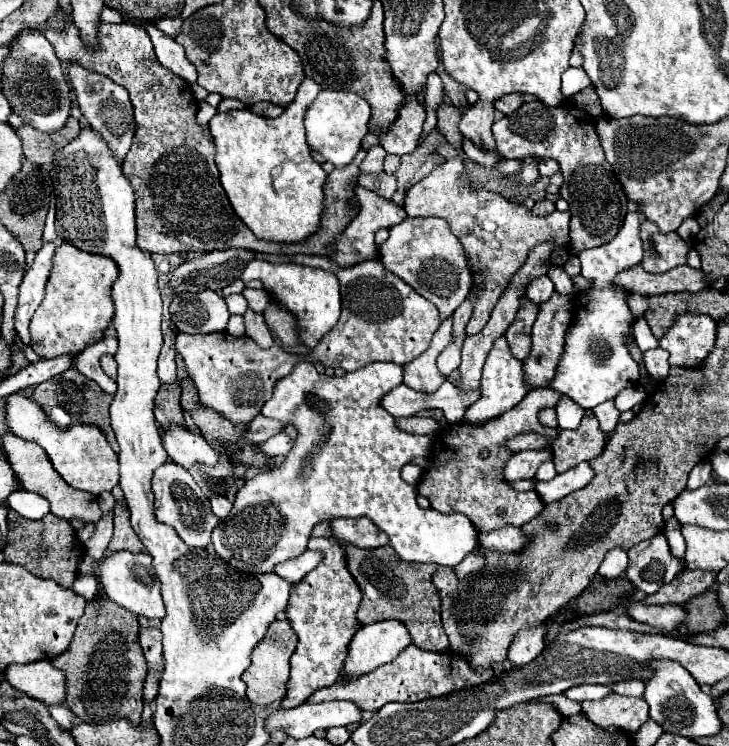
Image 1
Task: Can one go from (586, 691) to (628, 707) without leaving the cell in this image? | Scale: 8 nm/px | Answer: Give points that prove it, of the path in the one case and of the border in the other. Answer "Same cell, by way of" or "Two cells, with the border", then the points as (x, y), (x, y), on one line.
Two cells, with the border (581, 703), (585, 702), (586, 700), (598, 701), (602, 698), (606, 698), (606, 696), (610, 696), (610, 694), (613, 693)

